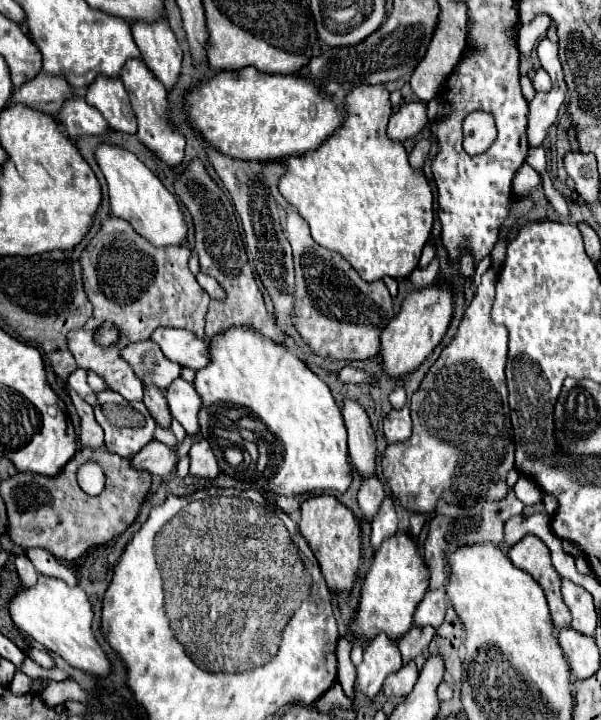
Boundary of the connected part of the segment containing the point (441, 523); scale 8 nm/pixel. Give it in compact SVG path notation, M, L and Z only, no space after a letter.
M512 491L508 493L508 497L504 501L478 501L474 507L460 507L460 509L452 509L452 505L444 505L444 501L440 501L440 505L436 507L438 517L432 521L430 525L430 533L424 545L424 565L428 569L428 589L438 589L446 583L448 579L448 563L446 563L446 551L458 549L462 545L472 545L472 543L486 543L492 541L494 545L498 545L502 541L502 529L504 523L512 517L512 515L520 515L524 509L522 501L518 501Z

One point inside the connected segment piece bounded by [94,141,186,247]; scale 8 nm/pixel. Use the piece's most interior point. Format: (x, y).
(136, 194)

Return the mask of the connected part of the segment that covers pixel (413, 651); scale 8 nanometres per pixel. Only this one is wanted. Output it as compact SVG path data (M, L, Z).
M410 629L400 641L398 641L398 649L402 655L402 663L410 663L412 659L416 659L418 655L424 653L424 649L430 645L432 637L436 635L434 629Z

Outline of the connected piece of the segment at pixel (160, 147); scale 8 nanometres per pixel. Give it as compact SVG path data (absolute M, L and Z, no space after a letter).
M128 59L126 65L122 67L120 79L126 85L130 105L134 109L134 115L138 119L138 137L140 141L152 149L162 161L168 165L178 165L184 161L184 135L178 133L170 123L168 123L168 103L166 103L166 87L150 73L150 69L140 61L140 59Z

